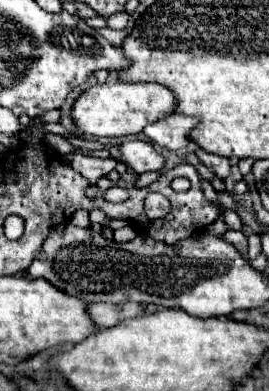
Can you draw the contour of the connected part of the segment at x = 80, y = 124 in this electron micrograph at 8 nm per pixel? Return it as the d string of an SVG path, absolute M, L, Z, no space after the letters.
M108 79L104 85L92 85L72 105L72 119L80 133L94 137L122 137L140 133L150 121L170 115L174 109L174 95L158 83L122 83Z

